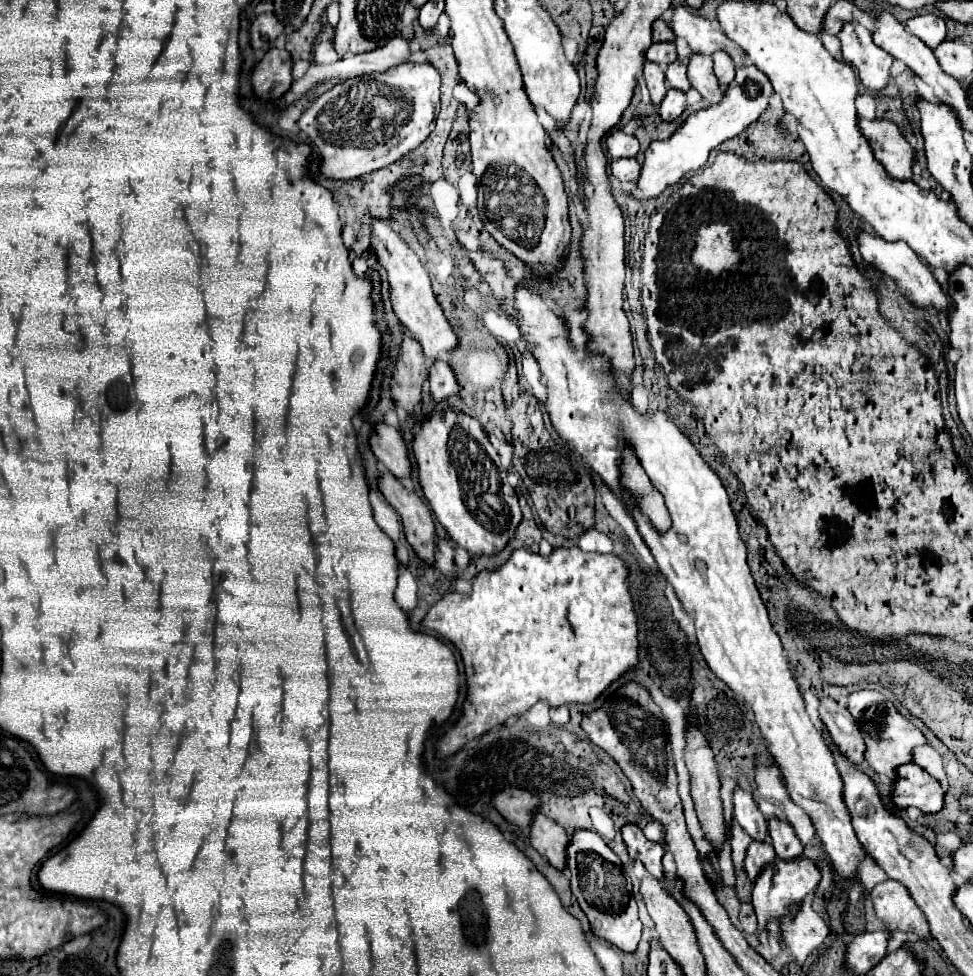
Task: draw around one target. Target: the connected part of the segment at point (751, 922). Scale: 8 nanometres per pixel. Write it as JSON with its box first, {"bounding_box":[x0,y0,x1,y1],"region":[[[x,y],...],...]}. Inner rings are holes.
{"bounding_box":[741,904,757,934],"region":[[[743,904],[743,908],[741,908],[741,928],[743,928],[745,934],[757,932],[757,916],[753,914],[751,904]]]}

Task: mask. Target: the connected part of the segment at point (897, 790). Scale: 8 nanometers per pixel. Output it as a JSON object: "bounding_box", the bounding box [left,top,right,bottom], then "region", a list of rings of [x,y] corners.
{"bounding_box":[889,762,943,812],"region":[[[909,762],[897,768],[889,800],[897,810],[915,806],[923,812],[937,812],[943,808],[943,788],[923,768]]]}

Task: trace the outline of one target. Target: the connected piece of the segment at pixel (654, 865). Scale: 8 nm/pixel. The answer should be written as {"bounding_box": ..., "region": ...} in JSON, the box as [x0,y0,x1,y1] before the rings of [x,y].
{"bounding_box":[621,824,665,880],"region":[[[625,824],[621,828],[623,832],[623,840],[629,848],[629,856],[633,860],[641,860],[643,866],[659,880],[665,880],[665,868],[663,868],[663,844],[659,842],[651,842],[645,838],[645,834],[641,832],[641,828],[637,824]]]}

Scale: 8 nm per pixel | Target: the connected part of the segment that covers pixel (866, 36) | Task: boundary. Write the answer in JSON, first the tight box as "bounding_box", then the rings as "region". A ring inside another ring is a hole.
{"bounding_box":[839,22,895,92],"region":[[[853,22],[843,26],[843,30],[839,32],[839,40],[845,62],[857,68],[859,78],[867,86],[867,90],[881,92],[883,88],[887,88],[891,64],[895,58],[889,52],[877,48],[877,44],[873,42],[873,34],[865,26]]]}

